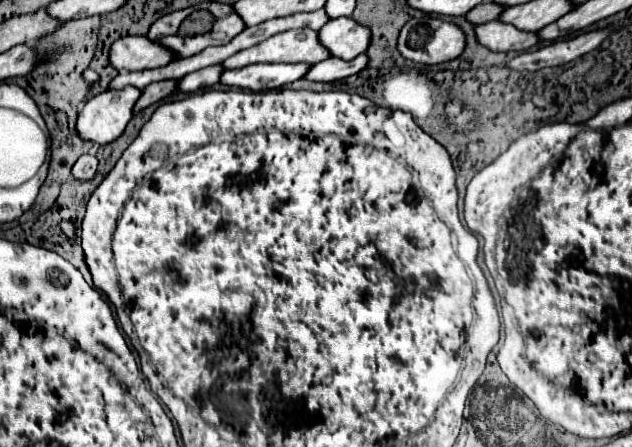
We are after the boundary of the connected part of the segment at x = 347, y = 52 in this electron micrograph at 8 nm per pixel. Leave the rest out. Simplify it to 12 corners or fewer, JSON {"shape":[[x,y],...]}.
{"shape":[[334,18],[322,42],[352,60],[370,48],[372,32],[354,18]]}

